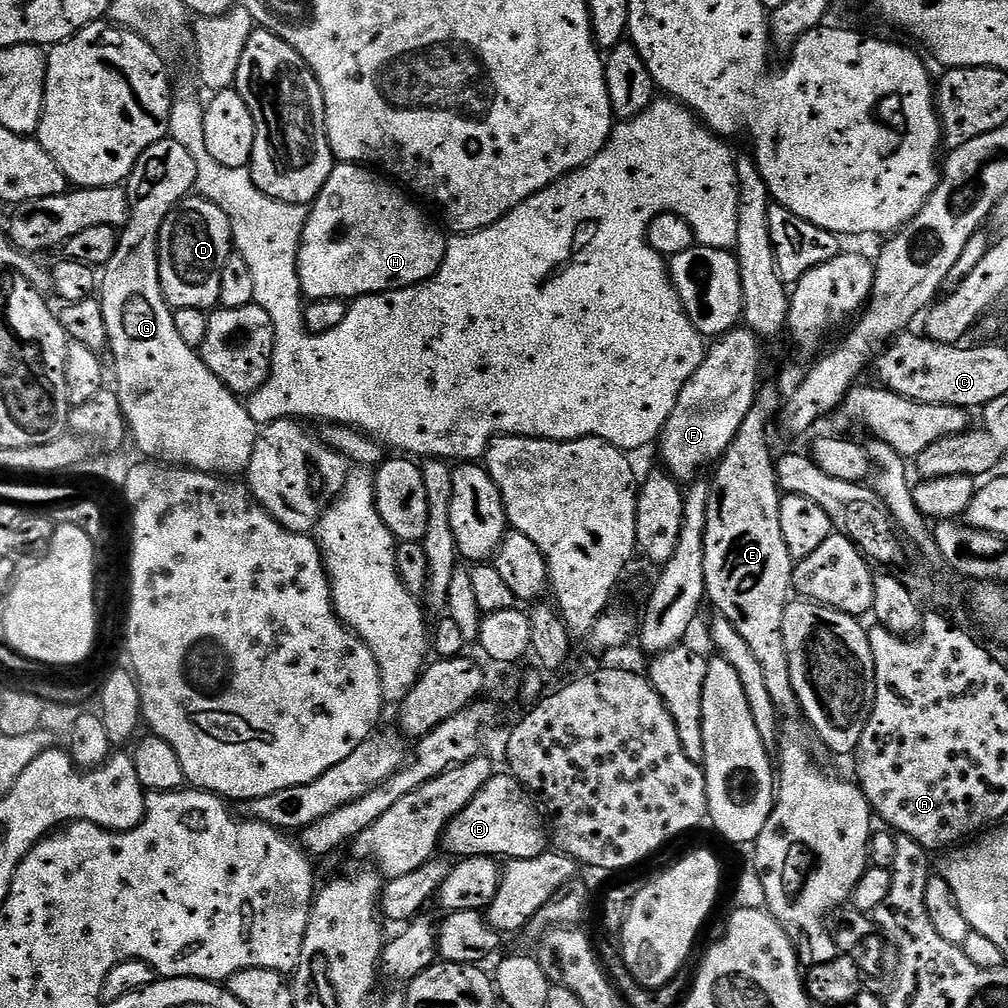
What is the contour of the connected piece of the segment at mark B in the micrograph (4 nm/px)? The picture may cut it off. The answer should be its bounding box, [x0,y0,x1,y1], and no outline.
[442,773,550,860]

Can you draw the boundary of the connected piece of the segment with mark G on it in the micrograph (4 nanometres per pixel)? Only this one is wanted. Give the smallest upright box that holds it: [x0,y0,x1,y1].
[98,138,258,474]

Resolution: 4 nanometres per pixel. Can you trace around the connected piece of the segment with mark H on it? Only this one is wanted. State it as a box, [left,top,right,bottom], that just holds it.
[296,162,448,302]

